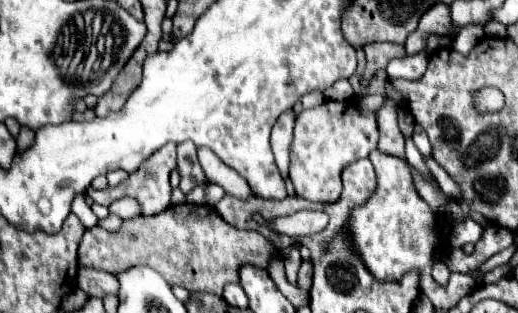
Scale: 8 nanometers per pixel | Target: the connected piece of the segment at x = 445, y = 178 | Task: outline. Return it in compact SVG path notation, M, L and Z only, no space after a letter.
M424 157L425 162L431 173L434 175L438 181L443 193L450 200L458 200L461 198L461 191L458 185L453 181L453 179L441 168L433 159L433 157Z

